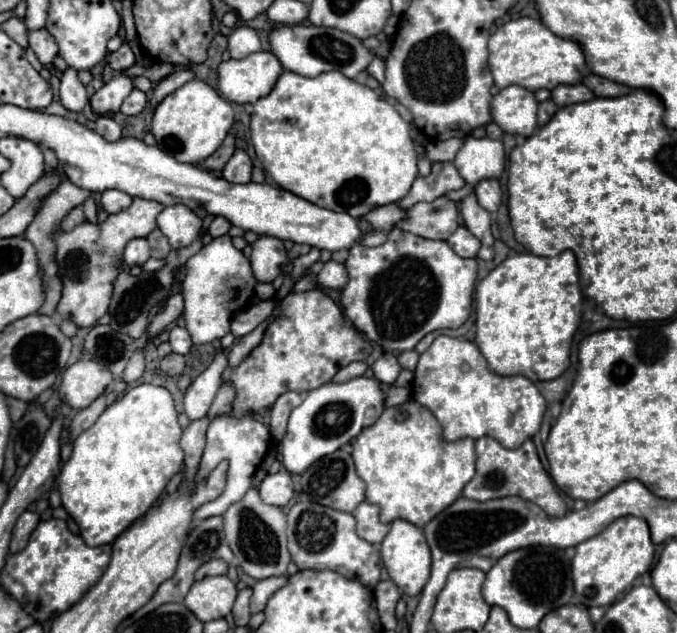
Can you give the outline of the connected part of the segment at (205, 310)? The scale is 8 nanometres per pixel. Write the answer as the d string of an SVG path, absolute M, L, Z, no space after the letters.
M228 235L212 239L196 255L186 261L186 275L182 281L184 297L184 319L186 329L192 335L194 343L212 343L230 333L230 321L240 311L246 309L252 295L256 279L250 269L250 261L240 249L232 245Z

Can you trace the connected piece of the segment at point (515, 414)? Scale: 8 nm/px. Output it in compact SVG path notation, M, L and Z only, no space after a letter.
M448 335L436 337L430 349L420 355L412 391L414 399L428 407L440 421L446 441L488 435L504 447L516 449L538 433L546 411L544 397L528 377L502 377L492 373L488 361L472 341Z

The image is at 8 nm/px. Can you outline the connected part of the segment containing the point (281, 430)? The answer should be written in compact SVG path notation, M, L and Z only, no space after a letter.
M288 391L288 393L282 393L276 403L272 405L272 411L270 411L270 433L276 441L280 441L286 433L286 423L288 423L288 417L290 417L290 411L294 407L298 407L302 401L302 393L296 393L296 391Z

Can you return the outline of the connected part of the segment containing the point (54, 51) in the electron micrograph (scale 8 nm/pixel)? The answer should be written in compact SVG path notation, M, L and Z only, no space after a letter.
M40 29L40 31L30 31L28 33L30 37L30 47L34 49L38 61L48 67L52 65L54 57L58 55L58 45L56 45L56 39L46 31L46 29Z

